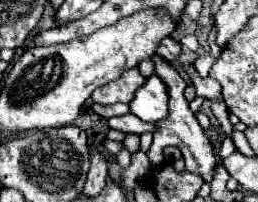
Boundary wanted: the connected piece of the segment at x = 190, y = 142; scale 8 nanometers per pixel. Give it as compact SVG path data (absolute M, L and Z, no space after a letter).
M153 55L151 61L155 63L155 75L161 77L161 81L167 85L167 91L169 91L169 115L163 119L163 121L155 121L155 131L153 131L153 143L151 143L151 149L147 151L147 157L149 161L155 165L155 163L161 163L163 161L163 149L169 147L169 145L175 145L181 149L183 157L185 157L185 167L193 173L199 173L207 183L211 181L213 177L213 167L215 167L215 155L213 155L213 147L211 143L207 141L205 133L203 133L203 127L197 123L195 115L191 113L189 109L189 103L187 99L183 97L183 91L185 91L185 81L181 79L181 75L177 73L177 69L165 61L163 57L159 55Z

